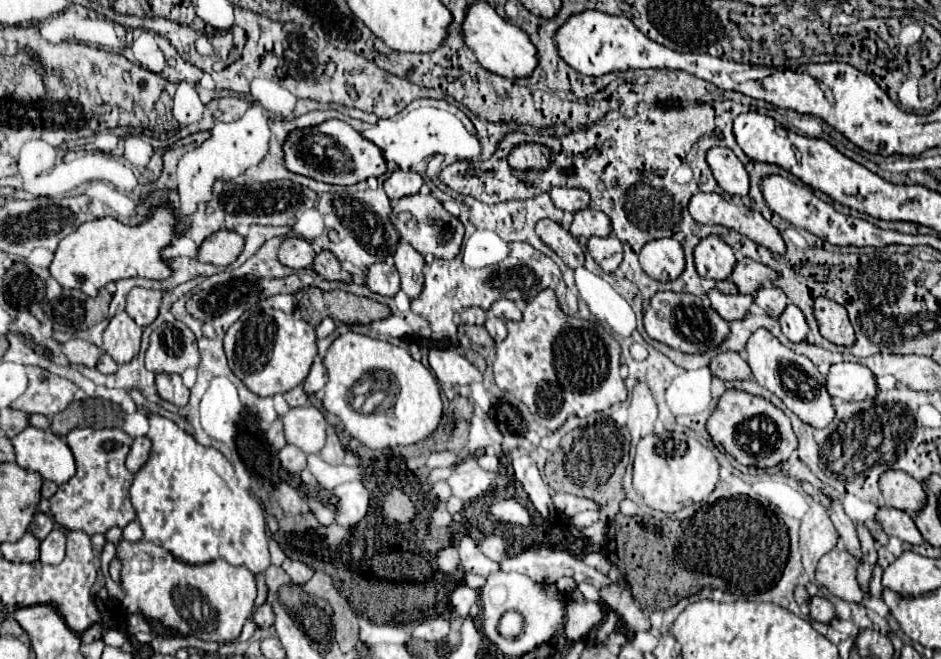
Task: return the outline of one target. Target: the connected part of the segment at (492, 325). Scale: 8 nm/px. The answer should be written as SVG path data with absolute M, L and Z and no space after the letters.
M495 316L485 320L485 328L487 328L487 332L491 334L491 338L493 338L495 342L501 342L501 340L507 336L505 322L503 322L503 320L499 320L499 318L495 318Z

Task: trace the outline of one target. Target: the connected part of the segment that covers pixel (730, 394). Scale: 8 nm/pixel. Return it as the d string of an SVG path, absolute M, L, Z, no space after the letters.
M729 388L719 398L715 412L707 420L707 432L715 444L721 444L737 462L745 466L777 466L797 448L797 438L791 430L789 418L769 400L737 388Z

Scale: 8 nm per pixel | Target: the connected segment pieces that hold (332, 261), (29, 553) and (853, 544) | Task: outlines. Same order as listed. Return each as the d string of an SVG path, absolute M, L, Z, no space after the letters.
M321 250L315 260L313 260L313 270L325 278L325 280L341 280L341 282L351 282L351 274L345 272L339 264L339 260L329 252L329 250Z
M27 532L21 540L17 542L5 542L1 544L1 552L3 558L7 558L9 562L35 562L39 560L39 546L41 540L37 540L31 532Z
M831 498L831 504L829 504L827 512L829 512L829 518L831 518L831 522L835 524L835 528L837 528L839 536L841 536L841 540L845 542L847 550L849 550L857 560L861 560L863 554L861 554L861 544L859 544L857 532L855 532L855 524L853 524L851 518L845 514L841 500L839 500L839 498Z

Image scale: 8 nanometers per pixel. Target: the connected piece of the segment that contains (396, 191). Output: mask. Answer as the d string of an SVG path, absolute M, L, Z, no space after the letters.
M395 170L385 182L383 182L383 188L387 192L387 196L391 200L399 200L403 196L409 196L409 194L417 194L419 188L423 186L423 178L409 170L409 172L403 172L403 170Z

